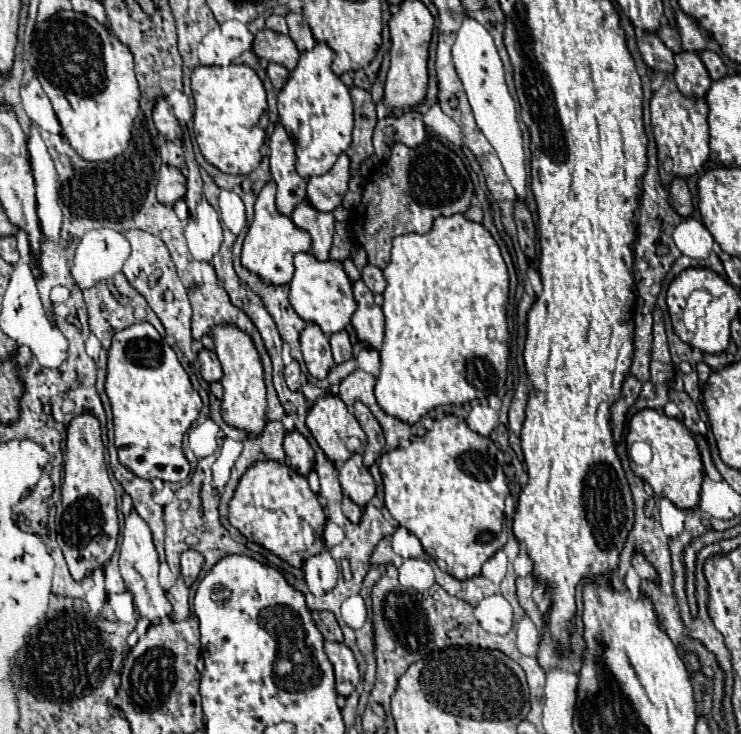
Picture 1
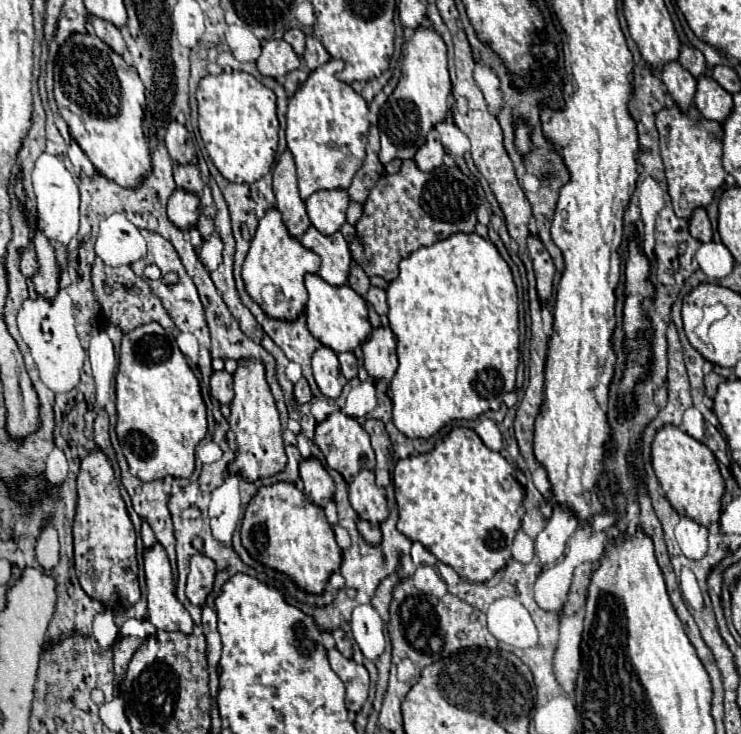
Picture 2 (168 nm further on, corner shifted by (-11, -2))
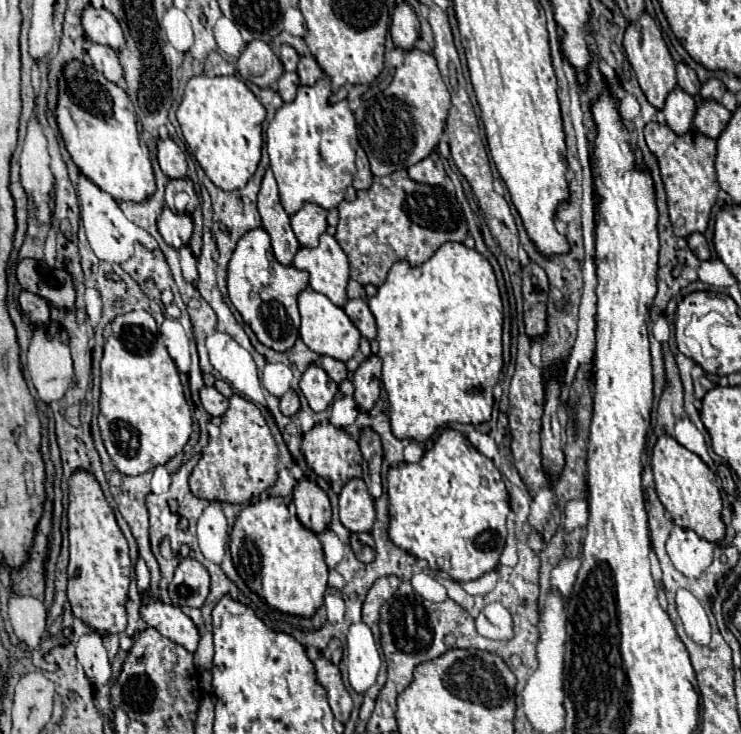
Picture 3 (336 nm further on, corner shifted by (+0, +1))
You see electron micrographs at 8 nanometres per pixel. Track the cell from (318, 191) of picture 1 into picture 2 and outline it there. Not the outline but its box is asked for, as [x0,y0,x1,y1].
[307,190,349,236]

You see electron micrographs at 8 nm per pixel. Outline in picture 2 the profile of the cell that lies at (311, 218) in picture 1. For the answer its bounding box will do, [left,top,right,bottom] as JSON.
[301,226,351,286]

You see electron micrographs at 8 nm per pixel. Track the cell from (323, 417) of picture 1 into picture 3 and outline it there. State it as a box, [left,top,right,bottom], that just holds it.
[302,423,362,487]

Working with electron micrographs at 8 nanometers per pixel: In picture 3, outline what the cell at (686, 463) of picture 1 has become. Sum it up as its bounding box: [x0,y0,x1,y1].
[652,435,724,543]

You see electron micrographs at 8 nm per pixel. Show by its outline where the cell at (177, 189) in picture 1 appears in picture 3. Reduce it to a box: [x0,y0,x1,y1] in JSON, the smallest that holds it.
[158,207,192,249]

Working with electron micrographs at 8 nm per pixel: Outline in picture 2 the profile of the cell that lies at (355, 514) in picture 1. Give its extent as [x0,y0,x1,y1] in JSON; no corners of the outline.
[357,520,381,546]

